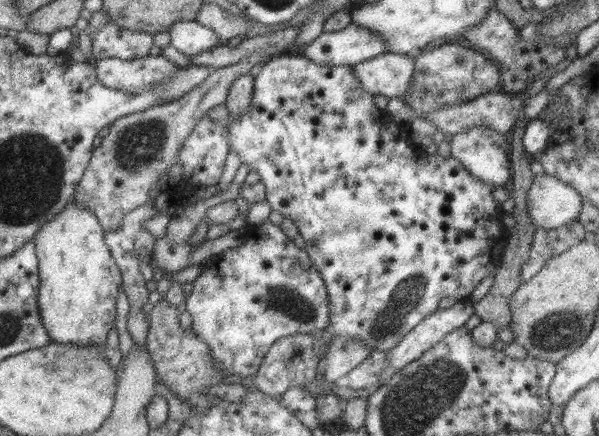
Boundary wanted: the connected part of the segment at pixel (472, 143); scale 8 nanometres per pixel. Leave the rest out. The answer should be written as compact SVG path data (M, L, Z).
M486 126L472 127L453 135L449 156L455 158L474 177L491 186L509 187L511 180L510 136L492 131Z

